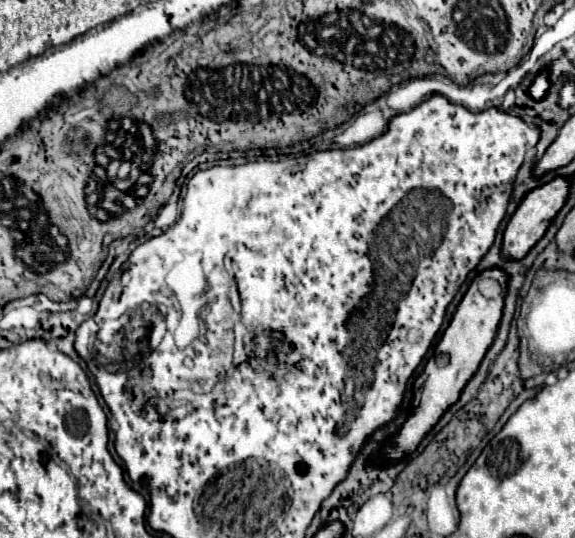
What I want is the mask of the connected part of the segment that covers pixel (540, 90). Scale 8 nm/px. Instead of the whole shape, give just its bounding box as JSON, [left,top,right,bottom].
[529,71,549,99]

